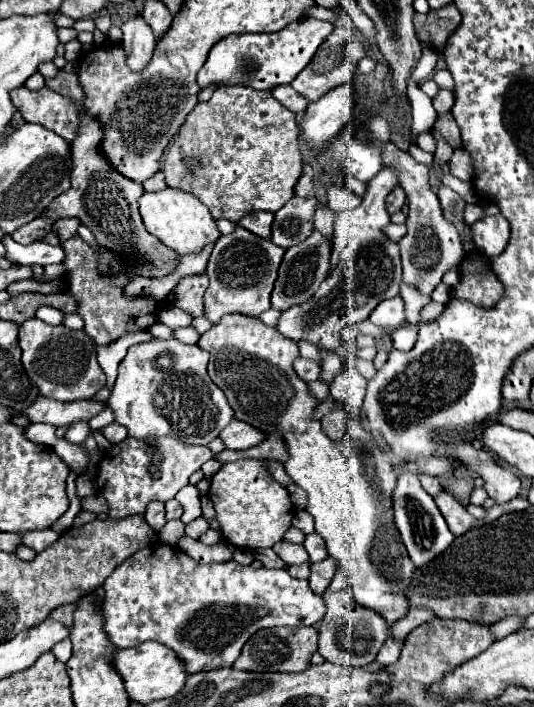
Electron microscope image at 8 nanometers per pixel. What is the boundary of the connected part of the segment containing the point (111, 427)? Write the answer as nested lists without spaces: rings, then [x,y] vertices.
[[[109,423],[109,425],[105,425],[103,429],[99,429],[99,433],[101,433],[107,441],[111,441],[111,443],[117,443],[119,439],[125,439],[125,437],[127,437],[127,429],[119,427],[117,423]]]

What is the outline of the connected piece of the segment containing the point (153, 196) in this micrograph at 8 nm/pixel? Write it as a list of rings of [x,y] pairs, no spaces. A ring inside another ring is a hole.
[[[167,187],[157,193],[143,193],[139,199],[139,211],[147,231],[179,255],[201,253],[205,245],[215,243],[221,237],[209,209],[199,199],[191,197],[191,193],[185,193],[179,189]]]

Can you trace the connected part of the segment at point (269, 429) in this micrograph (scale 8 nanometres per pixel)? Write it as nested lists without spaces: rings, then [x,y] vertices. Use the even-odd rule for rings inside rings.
[[[227,315],[223,321],[219,321],[219,325],[201,335],[197,345],[213,355],[209,359],[209,377],[225,393],[231,409],[235,411],[235,419],[253,425],[265,435],[279,435],[285,441],[289,459],[283,467],[287,475],[309,493],[307,511],[315,517],[315,531],[325,539],[329,555],[349,579],[349,587],[353,589],[359,605],[367,605],[381,613],[387,621],[387,629],[391,629],[391,625],[409,609],[407,587],[411,583],[415,565],[411,565],[407,549],[399,537],[399,531],[395,529],[391,493],[397,485],[397,477],[389,459],[385,459],[385,453],[373,439],[361,441],[345,435],[343,441],[333,441],[327,437],[327,433],[321,429],[321,423],[313,419],[313,411],[319,401],[309,393],[309,385],[301,381],[293,369],[293,363],[299,357],[299,347],[295,341],[283,337],[275,327],[267,327],[255,317]]]

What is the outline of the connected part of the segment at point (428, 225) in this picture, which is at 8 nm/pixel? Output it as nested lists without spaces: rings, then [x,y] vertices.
[[[375,141],[379,149],[383,149],[383,165],[395,165],[399,169],[399,183],[407,193],[409,201],[409,213],[407,213],[407,233],[405,237],[399,239],[401,247],[401,261],[403,261],[403,281],[407,285],[417,287],[421,293],[431,295],[431,291],[441,283],[441,277],[455,265],[455,261],[461,261],[465,257],[465,249],[461,243],[461,237],[457,229],[445,221],[439,199],[431,189],[429,183],[429,167],[417,163],[411,155],[395,147],[393,143],[383,143]]]

